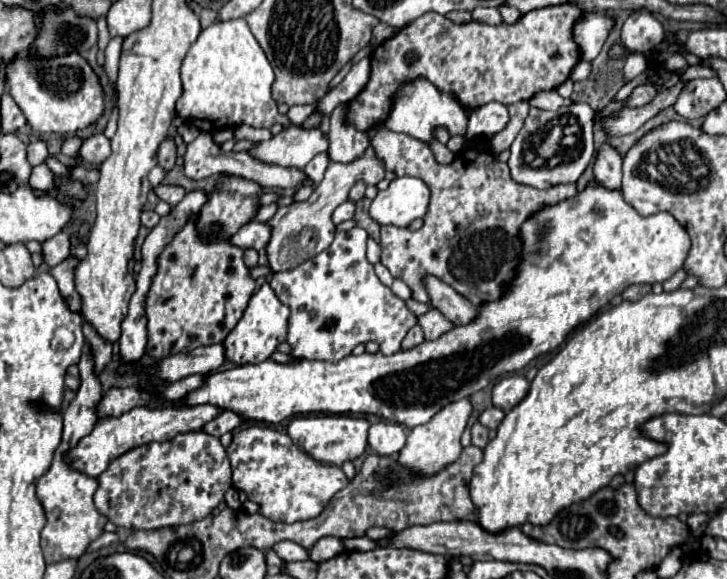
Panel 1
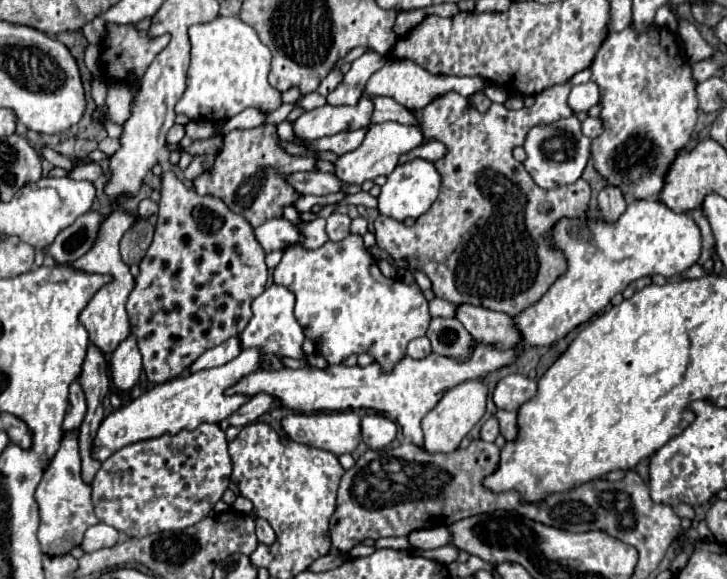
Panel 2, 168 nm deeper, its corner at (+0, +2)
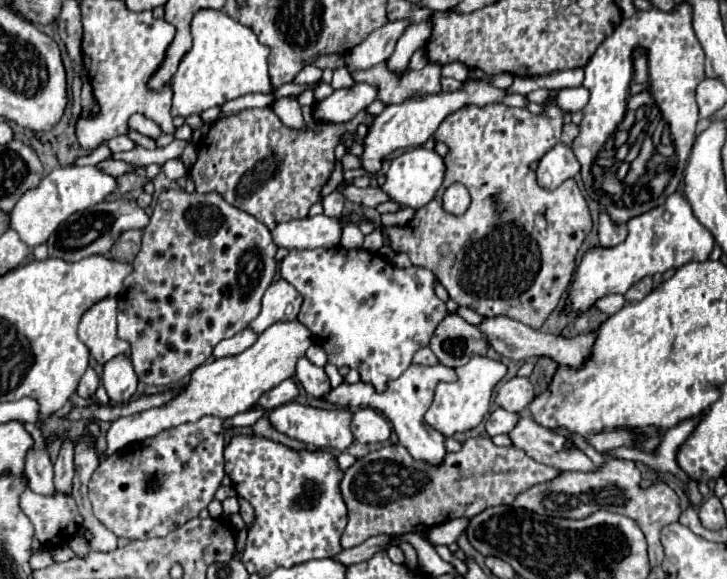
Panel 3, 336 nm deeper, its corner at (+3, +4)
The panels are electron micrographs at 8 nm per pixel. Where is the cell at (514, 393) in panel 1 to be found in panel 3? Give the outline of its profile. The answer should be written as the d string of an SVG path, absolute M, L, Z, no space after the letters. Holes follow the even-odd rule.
M512 378L504 382L496 394L496 404L508 412L520 412L534 400L534 390L528 378Z

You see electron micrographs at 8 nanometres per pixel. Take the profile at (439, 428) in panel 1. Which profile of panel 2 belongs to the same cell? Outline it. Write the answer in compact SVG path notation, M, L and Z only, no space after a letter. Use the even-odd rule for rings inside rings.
M467 380L451 390L439 400L439 404L421 420L421 428L425 434L423 450L427 454L449 454L455 452L461 440L469 434L469 430L481 420L485 414L485 400L487 400L487 386L483 380Z

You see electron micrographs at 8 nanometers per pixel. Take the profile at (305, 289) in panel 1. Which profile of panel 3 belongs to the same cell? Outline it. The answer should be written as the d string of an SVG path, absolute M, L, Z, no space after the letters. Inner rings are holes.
M336 246L332 250L292 250L280 264L280 274L284 280L288 280L302 296L304 296L304 304L300 308L300 314L298 314L298 320L308 326L308 330L314 334L314 340L316 344L320 344L326 352L328 352L328 362L334 364L336 368L342 368L342 366L348 366L348 368L356 368L360 372L360 380L362 382L368 382L374 386L376 392L384 392L388 382L390 380L396 380L410 364L412 364L412 356L416 354L416 350L428 346L436 326L448 316L448 310L446 310L446 304L436 296L434 292L434 282L436 282L436 276L426 270L426 268L420 268L420 266L410 266L410 268L396 268L392 262L388 262L386 258L382 258L380 254L370 254L366 250L346 250L342 246Z

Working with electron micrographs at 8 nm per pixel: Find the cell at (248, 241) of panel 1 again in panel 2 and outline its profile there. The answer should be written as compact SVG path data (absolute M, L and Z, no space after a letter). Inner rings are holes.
M271 218L253 230L257 242L269 254L273 250L285 250L289 244L301 240L299 230L285 218Z

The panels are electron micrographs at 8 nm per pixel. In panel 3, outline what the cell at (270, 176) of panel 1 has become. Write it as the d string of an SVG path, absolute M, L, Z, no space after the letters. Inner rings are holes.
M350 184L350 186L338 186L338 190L340 190L350 202L360 204L360 206L372 206L372 208L376 208L378 204L390 200L390 196L388 196L384 190L380 190L380 188L370 188L370 186L368 186L368 188L356 188L354 184Z

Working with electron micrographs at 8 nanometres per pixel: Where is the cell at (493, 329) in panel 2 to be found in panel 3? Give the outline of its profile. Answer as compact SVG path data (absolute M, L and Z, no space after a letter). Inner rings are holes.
M506 316L486 318L478 328L482 330L482 334L486 334L490 346L502 356L516 358L516 360L526 360L530 356L548 356L554 362L558 362L558 366L566 366L566 368L572 368L572 370L578 370L578 368L584 366L584 362L592 354L592 346L596 342L596 338L598 338L596 332L586 332L586 334L570 336L570 338L544 334L544 332L536 330L536 328L530 328L530 326L522 324L522 322L516 322L516 320L506 318Z

